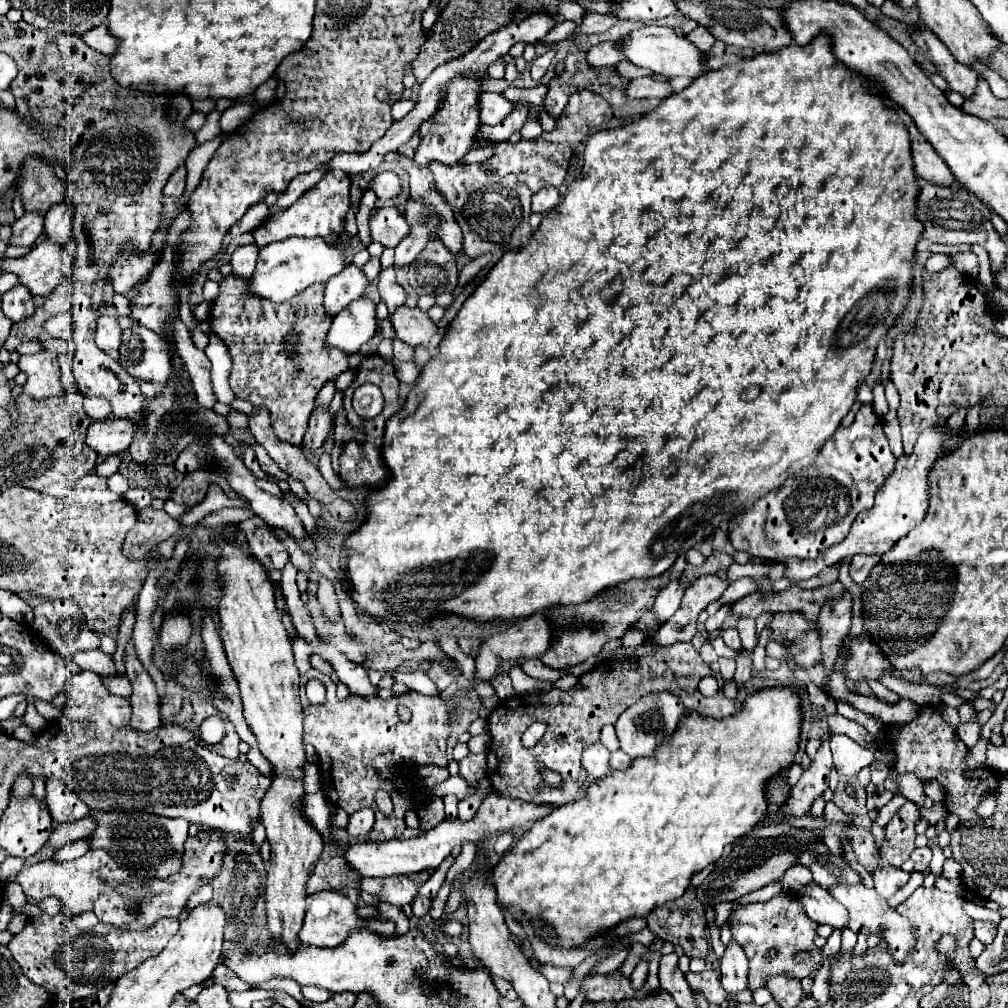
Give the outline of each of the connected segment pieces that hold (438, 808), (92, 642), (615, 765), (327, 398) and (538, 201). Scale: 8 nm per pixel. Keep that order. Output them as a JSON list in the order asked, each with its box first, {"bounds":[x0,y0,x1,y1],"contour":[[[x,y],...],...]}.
[{"bounds":[418,797,444,831],"contour":[[[434,797],[434,801],[430,801],[430,805],[426,805],[426,809],[422,809],[422,813],[418,813],[418,817],[422,821],[420,831],[426,831],[426,829],[432,829],[434,825],[438,825],[438,821],[442,821],[442,817],[444,817],[442,799]]]},{"bounds":[34,599,100,659],"contour":[[[64,599],[42,601],[36,605],[34,625],[50,649],[64,659],[72,659],[76,651],[100,647],[100,637],[84,623],[80,607]]]},{"bounds":[610,751,632,771],"contour":[[[616,751],[616,753],[612,753],[612,757],[610,757],[612,769],[618,769],[618,771],[624,771],[626,767],[630,767],[630,763],[632,763],[632,759],[630,759],[624,751]]]},{"bounds":[316,379,336,405],"contour":[[[334,379],[332,381],[328,381],[326,383],[326,387],[322,387],[320,389],[320,393],[318,393],[318,399],[316,399],[316,405],[328,405],[330,401],[332,401],[332,397],[334,397],[334,391],[336,391],[336,387],[334,387]]]},{"bounds":[532,187,560,213],"contour":[[[546,187],[540,189],[538,193],[532,195],[532,211],[534,213],[548,213],[550,209],[554,209],[560,203],[560,193],[554,187]]]}]

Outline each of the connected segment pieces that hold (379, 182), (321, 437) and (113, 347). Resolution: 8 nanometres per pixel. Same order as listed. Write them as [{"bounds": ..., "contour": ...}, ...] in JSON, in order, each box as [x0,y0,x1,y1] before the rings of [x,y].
[{"bounds":[368,171,402,199],"contour":[[[384,171],[374,175],[368,181],[368,187],[380,197],[380,199],[396,199],[402,195],[402,181],[396,173],[392,171]]]},{"bounds":[302,407,334,449],"contour":[[[316,407],[312,411],[310,427],[306,431],[306,437],[304,437],[304,443],[302,445],[310,447],[310,449],[320,447],[328,439],[330,431],[332,431],[332,419],[334,419],[334,415],[330,413],[328,407]]]},{"bounds":[96,315,122,359],"contour":[[[102,315],[98,319],[98,327],[96,327],[96,343],[98,343],[98,347],[104,353],[108,353],[110,357],[118,359],[120,337],[122,337],[122,327],[120,327],[118,319],[110,317],[110,315]]]}]

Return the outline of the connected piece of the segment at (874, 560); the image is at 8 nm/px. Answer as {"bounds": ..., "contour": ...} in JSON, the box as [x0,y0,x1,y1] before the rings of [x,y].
{"bounds":[850,555,880,583],"contour":[[[862,555],[852,557],[852,565],[850,565],[852,579],[856,583],[862,583],[868,577],[868,573],[872,571],[872,567],[878,563],[880,563],[880,557],[862,557]]]}

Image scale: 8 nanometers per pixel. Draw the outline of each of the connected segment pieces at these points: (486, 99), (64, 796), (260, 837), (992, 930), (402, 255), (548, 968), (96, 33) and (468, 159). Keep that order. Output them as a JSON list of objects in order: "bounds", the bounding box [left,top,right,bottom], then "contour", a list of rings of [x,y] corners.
[{"bounds":[482,93,514,125],"contour":[[[482,93],[482,123],[496,125],[514,111],[514,103],[502,93]]]},{"bounds":[46,779,90,825],"contour":[[[60,779],[46,781],[46,803],[52,819],[60,825],[74,823],[86,817],[86,813],[90,813],[90,807],[82,803],[80,797],[74,791],[70,791]]]},{"bounds":[250,820,266,851],"contour":[[[259,820],[252,822],[251,828],[252,831],[250,835],[254,843],[256,843],[258,850],[260,851],[261,844],[266,840],[265,828]]]},{"bounds":[974,921,996,945],"contour":[[[976,921],[974,925],[974,935],[976,939],[980,939],[984,945],[990,945],[996,937],[996,925],[988,923],[988,921]]]},{"bounds":[394,197,442,265],"contour":[[[412,197],[406,199],[404,213],[410,233],[398,243],[394,265],[410,265],[416,259],[416,255],[428,245],[430,239],[438,239],[438,227],[442,223],[440,215],[438,219],[434,219],[432,209]]]},{"bounds":[540,965,574,985],"contour":[[[540,965],[540,973],[554,983],[562,983],[566,985],[566,981],[570,981],[574,977],[574,969],[572,967],[552,967],[552,965]]]},{"bounds":[82,25,118,55],"contour":[[[98,25],[98,27],[90,29],[88,33],[82,35],[82,39],[88,47],[92,47],[100,53],[106,53],[106,55],[114,55],[114,51],[118,49],[118,41],[116,41],[116,37],[110,35],[106,25]]]},{"bounds":[462,143,498,163],"contour":[[[488,143],[488,145],[478,145],[476,149],[470,149],[470,153],[466,153],[466,157],[462,159],[462,163],[482,163],[482,161],[488,161],[494,153],[498,143]]]}]

